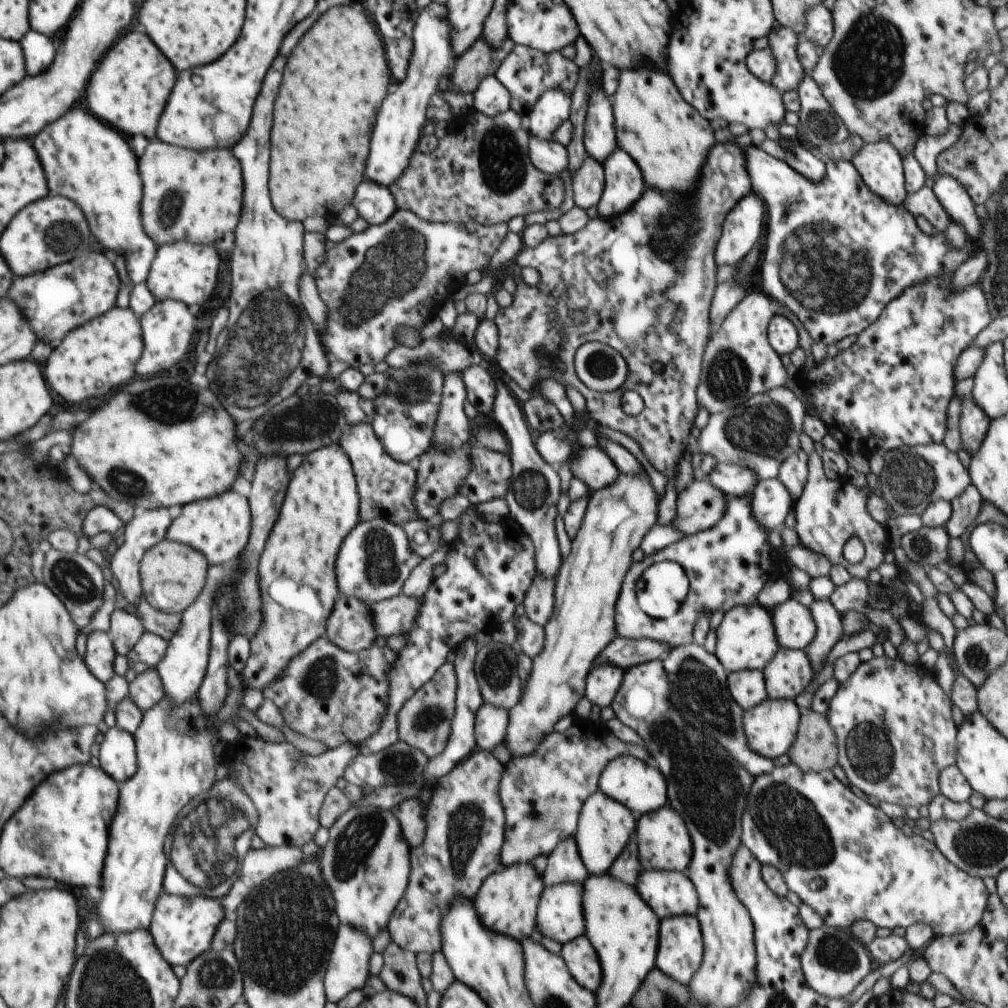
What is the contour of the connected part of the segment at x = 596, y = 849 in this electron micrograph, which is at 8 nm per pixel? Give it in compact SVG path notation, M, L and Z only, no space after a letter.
M600 790L591 794L583 802L579 827L574 840L577 842L580 858L590 875L598 876L608 872L618 855L625 849L630 837L634 835L637 821L637 815L627 806L615 801Z

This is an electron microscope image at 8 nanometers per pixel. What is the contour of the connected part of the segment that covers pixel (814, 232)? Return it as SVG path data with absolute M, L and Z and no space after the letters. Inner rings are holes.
M754 144L745 148L747 150L747 169L754 184L754 192L760 194L769 208L769 223L767 224L767 243L764 251L764 259L761 260L758 268L760 278L762 278L762 290L770 298L775 299L784 308L788 309L804 325L808 334L815 342L824 342L831 345L840 342L846 336L860 334L867 326L870 326L880 316L886 305L902 294L908 286L918 284L931 276L943 273L953 273L969 256L972 254L966 245L961 250L951 248L945 239L945 232L936 231L934 236L928 236L916 225L915 216L904 206L891 205L888 201L875 195L862 180L860 173L856 170L852 161L833 161L826 160L825 175L821 181L813 181L803 177L802 174L790 168L786 161L776 159Z

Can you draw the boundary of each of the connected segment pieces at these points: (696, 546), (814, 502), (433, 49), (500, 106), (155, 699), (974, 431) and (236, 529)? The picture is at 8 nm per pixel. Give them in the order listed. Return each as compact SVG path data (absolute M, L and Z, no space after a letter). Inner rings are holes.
M742 495L730 498L727 496L727 499L729 503L722 520L712 528L693 535L684 535L684 538L669 544L660 552L656 552L652 556L645 555L642 562L633 561L624 577L624 584L622 584L619 594L620 598L616 601L617 636L627 639L652 639L653 641L666 643L673 649L676 646L679 647L693 642L695 624L704 613L710 616L713 610L716 609L724 609L725 612L728 612L735 606L750 606L757 603L758 594L764 588L764 584L770 581L770 574L775 570L781 570L778 560L779 553L768 541L769 531L756 522L750 506L751 497ZM662 560L677 562L686 571L690 590L686 600L674 616L670 616L670 618L652 618L652 616L648 616L641 611L634 592L634 584L638 582L640 572L644 572L648 566L662 562Z
M813 452L808 456L809 477L800 498L794 504L794 529L800 545L824 555L832 565L843 566L853 577L864 580L885 561L884 552L888 549L889 542L889 534L884 530L884 525L874 520L866 509L866 497L870 488L856 488L847 477L828 479L818 453ZM849 538L859 538L866 550L864 559L857 564L848 563L842 555L844 544Z
M431 1L420 11L413 28L414 48L406 78L390 83L388 96L376 118L370 142L370 156L365 164L364 178L369 181L389 188L405 173L428 122L427 108L430 97L438 92L439 80L453 72L452 62L455 62L456 56L452 50L450 29L448 9L443 4Z
M495 75L487 76L475 88L473 110L493 117L511 108L511 94Z
M155 667L137 674L129 683L129 697L143 713L164 700L165 695L164 682Z
M964 399L959 429L962 449L970 456L975 455L987 435L991 420L988 415L973 401Z
M235 491L222 493L220 497L194 501L182 507L181 515L174 519L168 530L168 540L186 543L201 551L210 565L221 565L238 560L249 544L250 509L248 500Z

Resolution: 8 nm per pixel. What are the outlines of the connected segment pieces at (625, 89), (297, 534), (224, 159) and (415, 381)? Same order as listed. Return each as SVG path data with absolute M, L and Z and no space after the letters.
M646 66L638 70L622 70L620 74L620 86L612 98L615 133L620 148L640 167L646 188L678 194L694 192L700 180L700 168L708 158L708 150L717 143L710 121L684 100L670 76L666 76L664 72Z
M334 443L308 453L302 466L292 474L292 482L286 494L286 500L280 508L280 516L276 526L270 532L266 548L261 554L258 574L262 585L262 610L266 610L266 622L261 622L260 628L251 638L251 655L241 672L243 690L256 688L261 692L271 683L281 677L289 662L306 650L314 641L324 636L326 620L334 608L338 586L334 564L340 550L342 540L350 534L350 530L359 523L359 494L351 460L341 449L339 443Z
M150 140L146 154L141 157L141 178L146 178L146 234L157 246L186 241L213 245L226 232L234 232L242 214L242 170L240 162L228 150L186 150L160 140Z
M433 358L410 363L404 368L388 367L385 374L388 375L386 387L373 398L374 414L370 423L387 453L397 461L408 463L433 444L445 374Z

